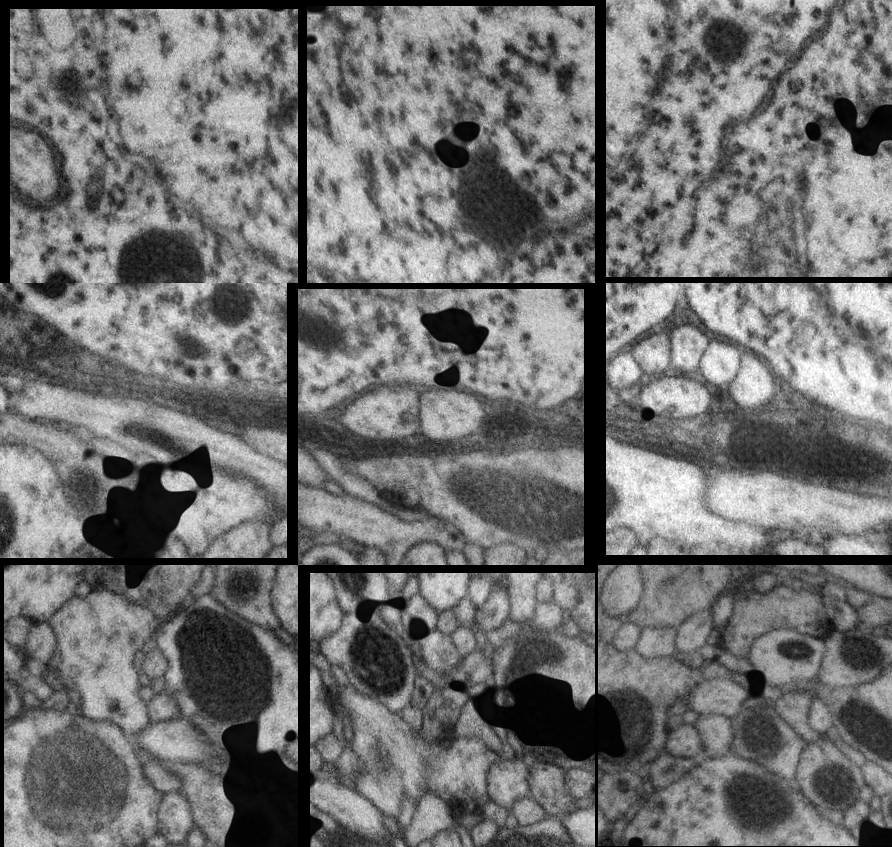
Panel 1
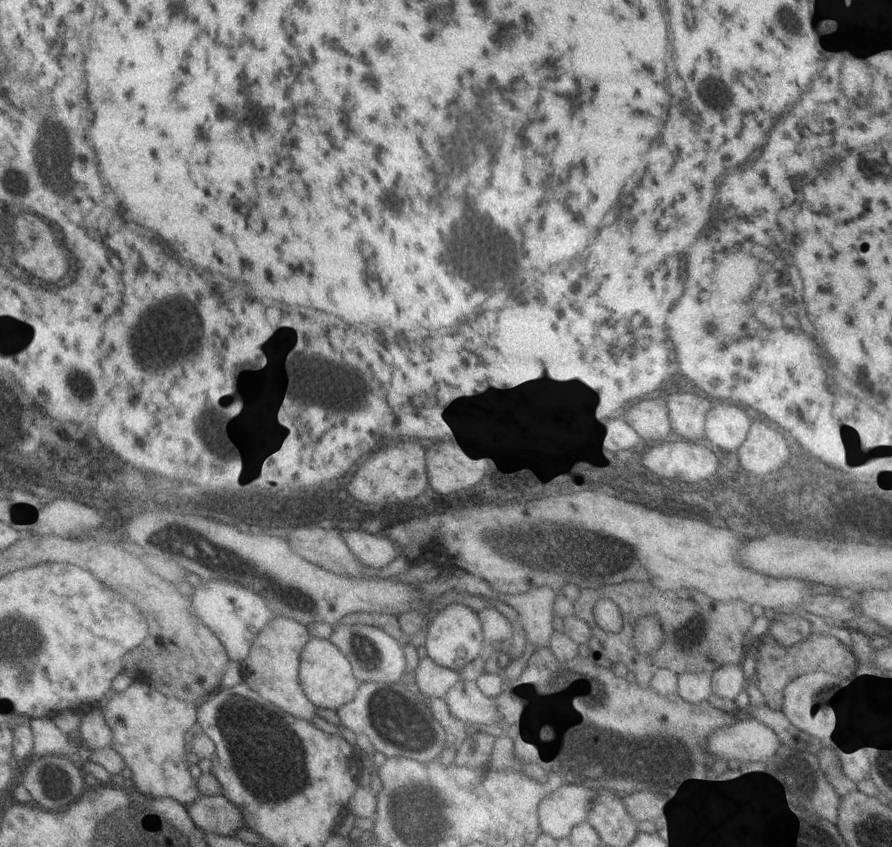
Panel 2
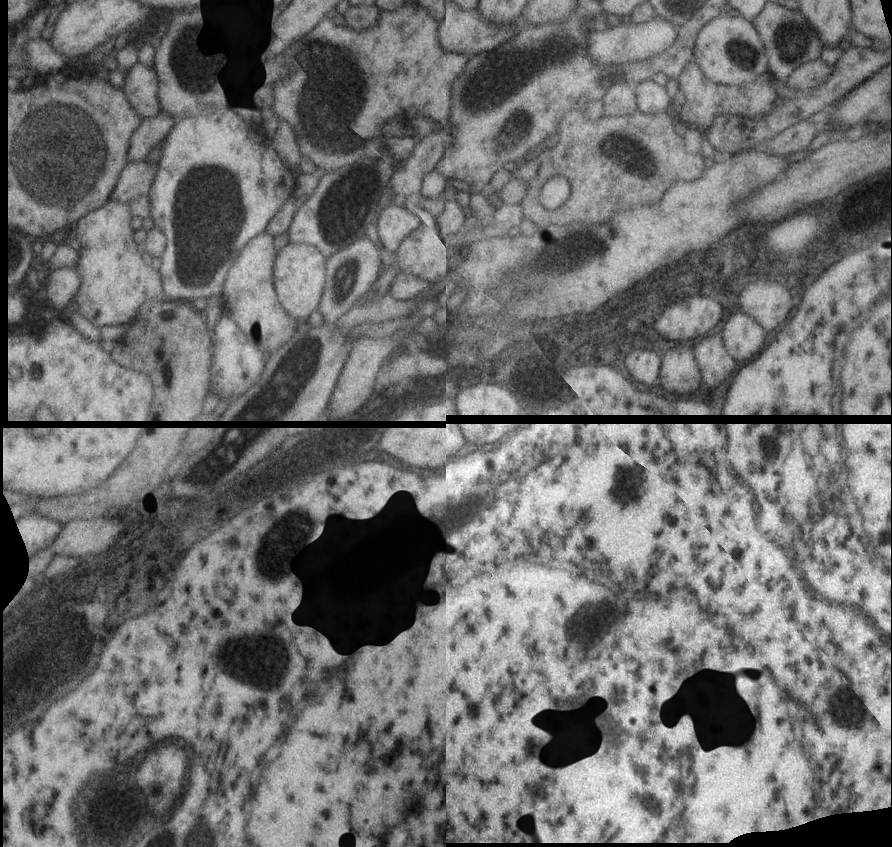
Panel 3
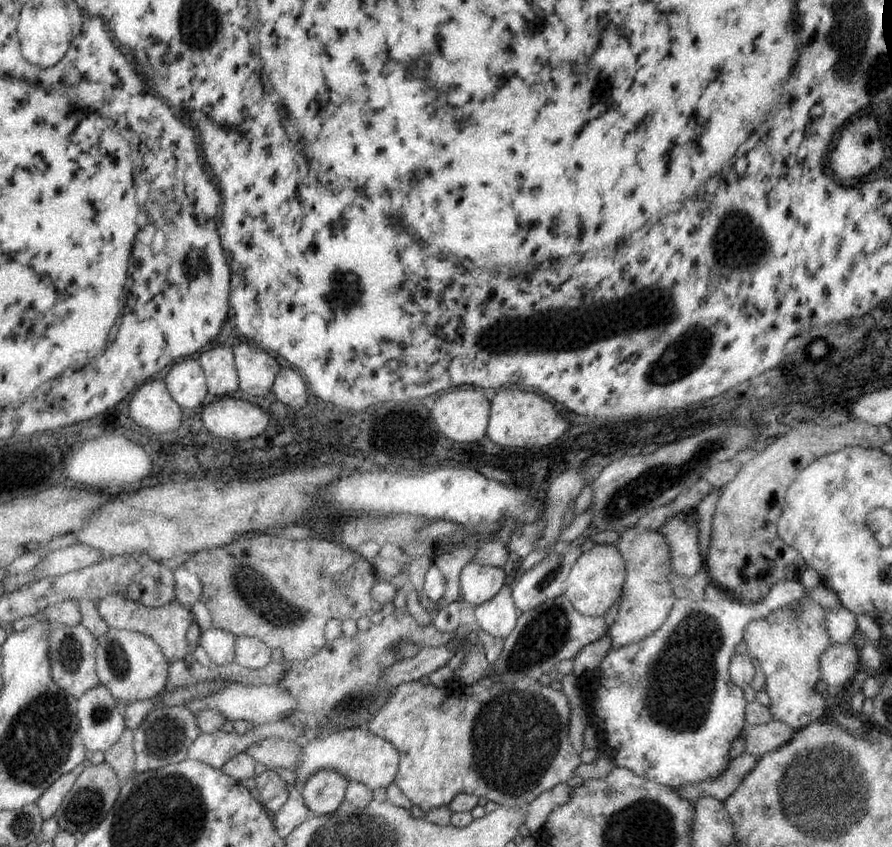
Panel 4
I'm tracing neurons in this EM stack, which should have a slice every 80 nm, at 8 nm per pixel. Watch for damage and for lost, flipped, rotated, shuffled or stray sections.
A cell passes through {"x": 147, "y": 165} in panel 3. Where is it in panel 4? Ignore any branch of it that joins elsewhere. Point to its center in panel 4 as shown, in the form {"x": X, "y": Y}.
{"x": 758, "y": 739}

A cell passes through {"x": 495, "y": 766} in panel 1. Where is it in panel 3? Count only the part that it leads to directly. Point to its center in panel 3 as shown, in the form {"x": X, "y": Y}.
{"x": 451, "y": 28}

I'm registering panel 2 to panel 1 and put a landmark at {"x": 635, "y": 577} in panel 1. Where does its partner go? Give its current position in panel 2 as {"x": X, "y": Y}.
{"x": 661, "y": 622}

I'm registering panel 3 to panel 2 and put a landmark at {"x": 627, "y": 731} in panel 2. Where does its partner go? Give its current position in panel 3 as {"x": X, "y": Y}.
{"x": 540, "y": 83}

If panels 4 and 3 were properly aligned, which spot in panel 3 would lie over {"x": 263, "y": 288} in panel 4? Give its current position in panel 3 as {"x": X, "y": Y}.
{"x": 690, "y": 456}

